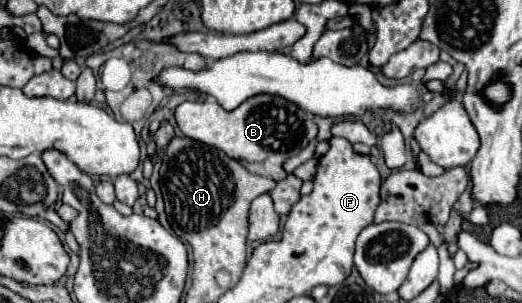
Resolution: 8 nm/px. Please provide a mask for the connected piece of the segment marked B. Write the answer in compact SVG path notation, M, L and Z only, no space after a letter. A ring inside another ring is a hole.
M267 93L249 97L231 113L227 113L217 101L213 101L211 105L205 101L183 101L175 109L175 121L185 137L221 149L229 157L237 159L247 171L273 177L275 181L281 181L285 177L281 163L287 157L297 155L309 141L317 137L317 125L311 113L303 111L299 105L283 97Z

